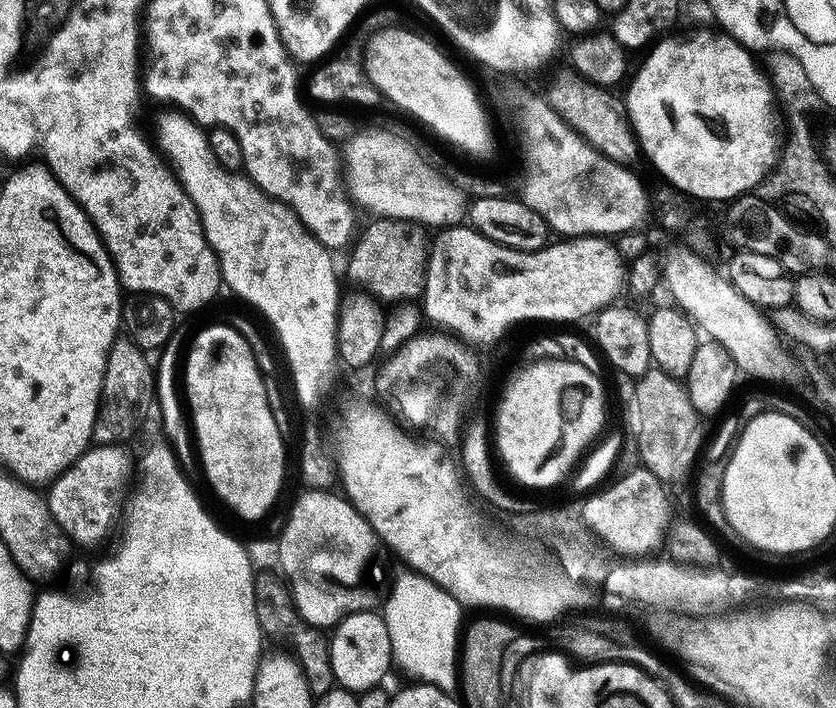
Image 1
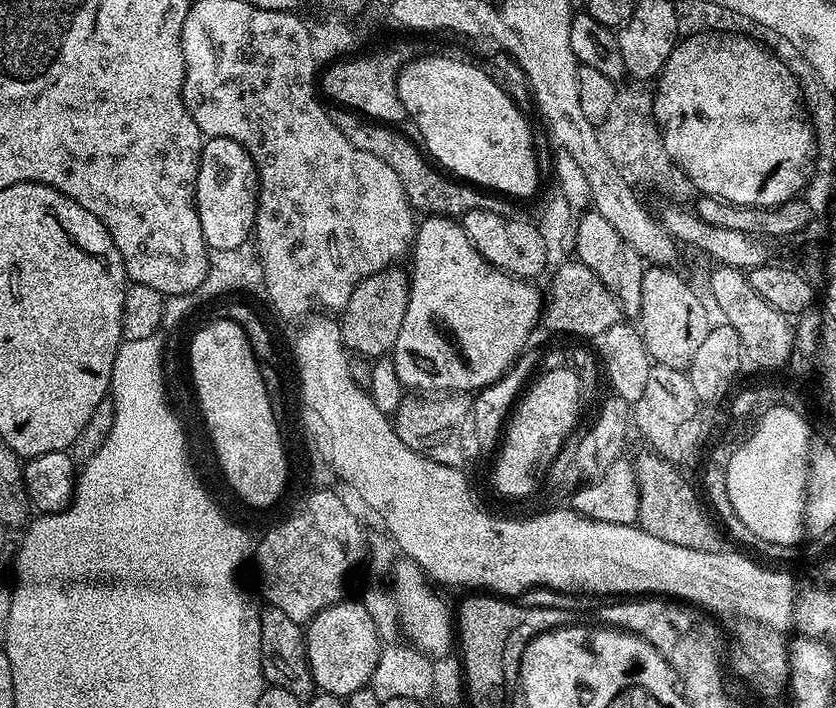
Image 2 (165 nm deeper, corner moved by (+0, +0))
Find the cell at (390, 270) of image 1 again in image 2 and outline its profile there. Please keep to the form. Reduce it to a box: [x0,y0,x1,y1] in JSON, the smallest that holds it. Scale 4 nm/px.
[338,266,409,358]

